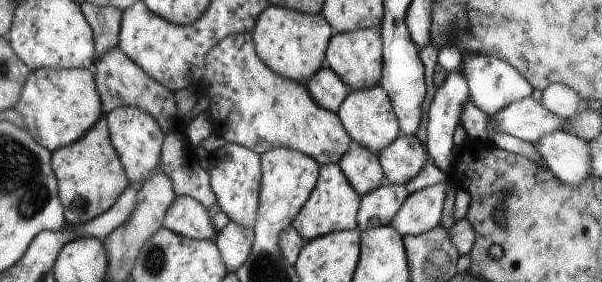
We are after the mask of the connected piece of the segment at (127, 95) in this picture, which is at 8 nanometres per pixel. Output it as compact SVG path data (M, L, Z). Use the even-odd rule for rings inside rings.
M120 47L106 50L94 68L96 68L95 83L98 94L100 94L100 104L102 104L100 110L103 114L108 114L119 106L132 106L132 108L140 108L142 112L148 112L158 122L164 132L164 144L157 170L164 172L168 176L168 180L172 180L172 188L174 188L176 196L194 198L208 210L212 224L214 224L216 232L219 233L230 222L230 218L222 212L216 194L211 187L210 175L208 171L201 168L195 148L185 133L186 123L178 115L174 99L175 93L152 80L152 77L148 76L135 62L132 62L120 50Z

